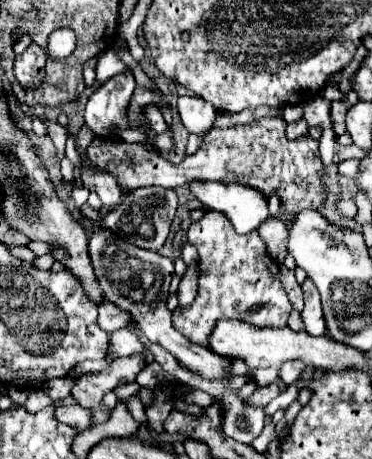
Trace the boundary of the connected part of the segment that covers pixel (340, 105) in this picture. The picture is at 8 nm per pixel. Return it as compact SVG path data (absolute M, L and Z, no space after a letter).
M333 101L331 103L331 125L335 135L343 135L345 133L345 113L347 113L349 105L345 101Z

